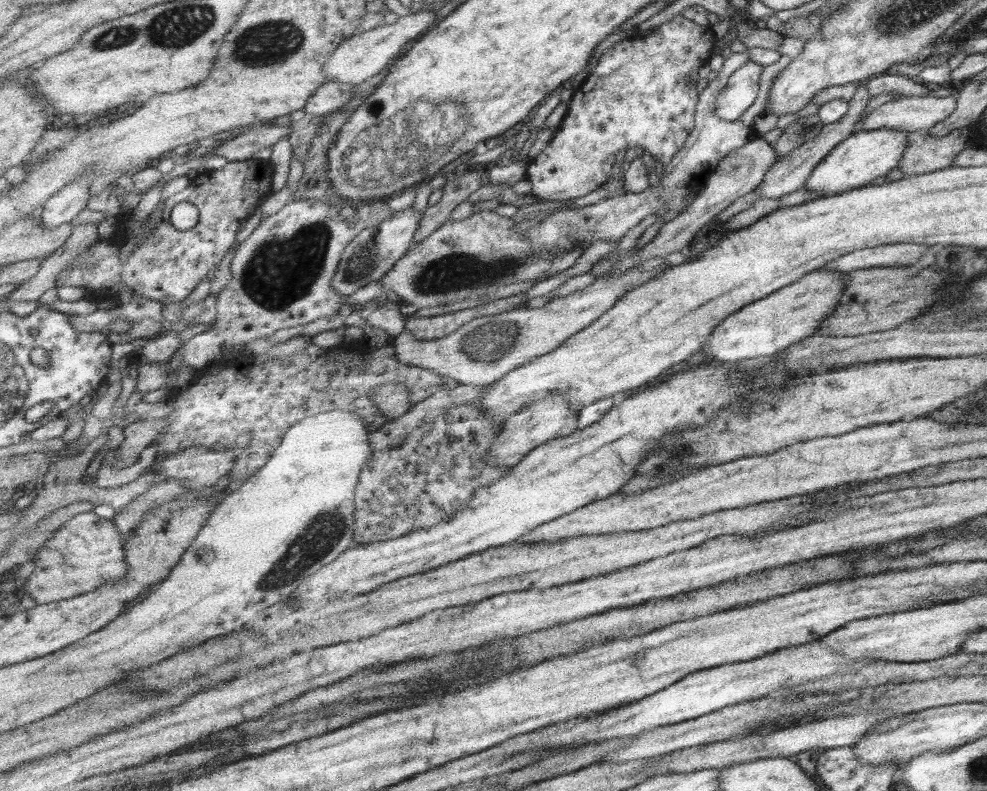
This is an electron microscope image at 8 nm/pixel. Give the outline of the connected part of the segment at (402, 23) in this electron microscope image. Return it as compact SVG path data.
M419 11L405 16L392 24L380 24L373 29L369 29L359 35L351 36L341 42L337 50L329 57L329 62L325 63L325 72L328 73L329 80L333 82L343 82L349 86L357 86L367 82L369 78L381 74L391 64L399 58L403 52L403 46L415 38L422 36L423 32L428 32L437 22L435 11Z

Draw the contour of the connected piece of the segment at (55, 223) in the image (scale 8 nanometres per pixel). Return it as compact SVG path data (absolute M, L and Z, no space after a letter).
M88 175L79 182L67 184L54 195L40 215L45 228L54 229L75 220L75 216L79 216L79 212L88 207L89 186L95 178Z

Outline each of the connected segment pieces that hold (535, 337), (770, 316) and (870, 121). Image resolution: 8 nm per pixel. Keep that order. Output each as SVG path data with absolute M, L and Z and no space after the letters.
M665 256L647 259L631 268L621 277L597 277L590 285L565 296L555 297L539 308L521 307L493 316L475 318L439 340L417 340L409 329L404 329L396 338L394 346L397 358L408 365L428 368L453 377L461 385L486 386L501 380L501 377L523 365L559 348L567 339L585 330L613 308L617 300L649 279L660 278L671 269Z
M813 271L799 276L799 280L771 292L759 300L746 304L733 312L705 342L701 354L715 358L723 364L735 364L770 357L818 332L815 326L825 319L839 301L845 287L845 274L841 272Z
M903 96L891 99L863 118L859 130L892 129L898 132L929 130L954 109L954 96Z

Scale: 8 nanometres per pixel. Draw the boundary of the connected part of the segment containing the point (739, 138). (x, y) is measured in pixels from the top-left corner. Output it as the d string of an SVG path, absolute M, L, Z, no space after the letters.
M730 52L727 58L715 74L715 78L708 80L707 85L700 92L700 102L696 103L696 126L686 144L677 152L674 160L664 166L664 172L659 178L659 185L650 186L641 193L627 193L615 198L610 198L588 205L584 208L565 210L561 209L557 214L552 214L539 226L533 226L525 231L527 239L533 243L533 257L539 257L543 253L564 250L572 252L578 248L578 252L584 251L595 240L620 241L627 230L641 224L651 214L657 214L659 210L668 210L680 214L688 206L693 204L693 198L708 182L709 175L720 165L720 161L731 152L745 147L755 137L751 126L744 126L738 119L734 121L721 120L713 112L716 106L717 95L724 90L729 75L735 72L739 66L747 62L747 54L742 52Z

